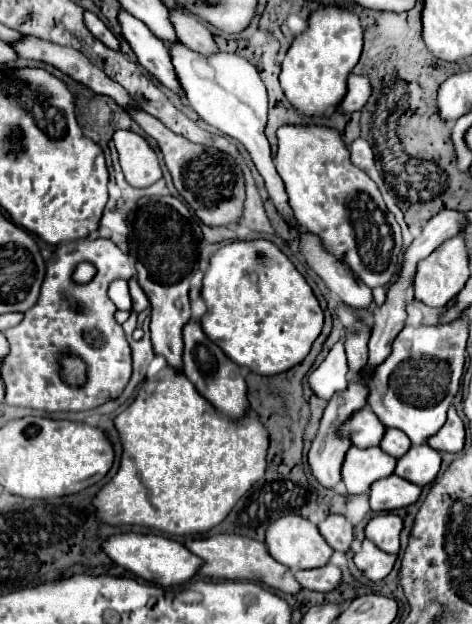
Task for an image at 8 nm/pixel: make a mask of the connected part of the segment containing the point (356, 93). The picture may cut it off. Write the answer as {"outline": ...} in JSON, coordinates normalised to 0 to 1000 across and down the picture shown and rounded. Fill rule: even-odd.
{"outline":[[[744,119],[735,128],[735,151],[718,167],[722,179],[752,179],[773,170],[782,160],[782,128],[773,122]]]}

